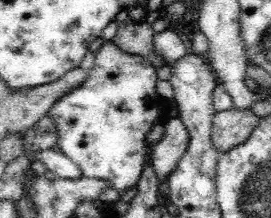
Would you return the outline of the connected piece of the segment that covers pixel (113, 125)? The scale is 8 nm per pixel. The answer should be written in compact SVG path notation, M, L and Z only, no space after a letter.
M104 40L95 53L95 66L87 72L84 83L63 95L48 111L48 117L56 124L60 152L80 167L82 177L94 177L110 181L111 188L124 198L128 197L142 177L146 161L146 135L152 131L152 125L179 118L179 109L175 99L162 97L156 91L157 67L141 55L131 54L120 49L113 40Z

